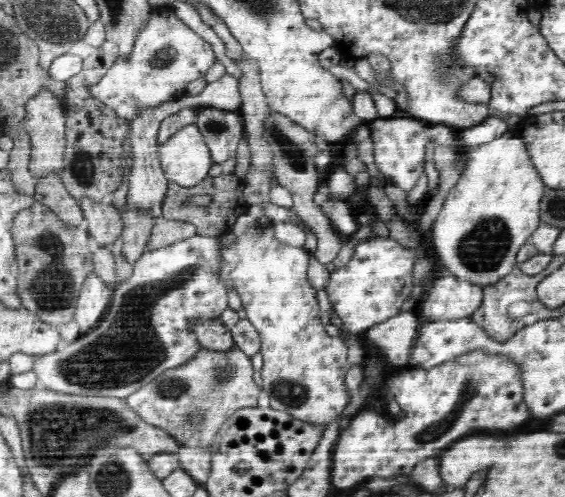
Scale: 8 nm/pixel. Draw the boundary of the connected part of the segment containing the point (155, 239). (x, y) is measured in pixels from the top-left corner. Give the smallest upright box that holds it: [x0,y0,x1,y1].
[146,214,196,252]

